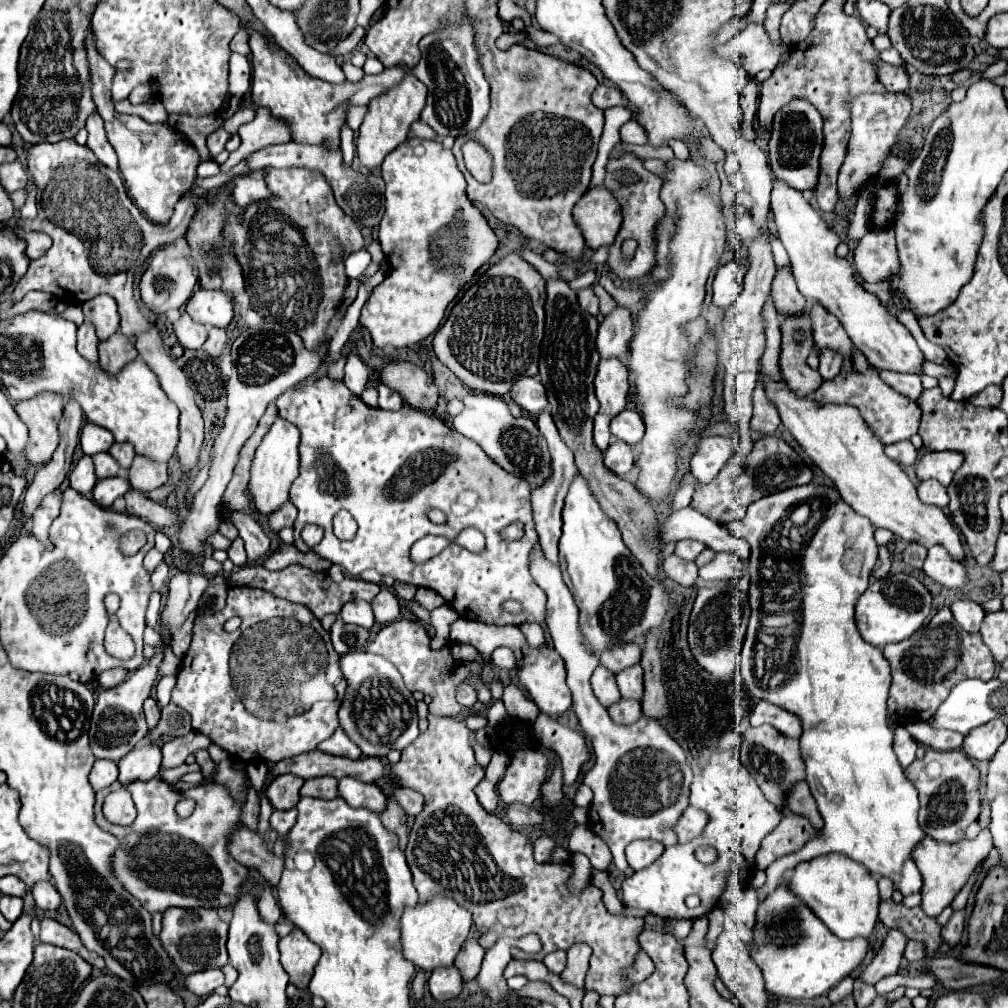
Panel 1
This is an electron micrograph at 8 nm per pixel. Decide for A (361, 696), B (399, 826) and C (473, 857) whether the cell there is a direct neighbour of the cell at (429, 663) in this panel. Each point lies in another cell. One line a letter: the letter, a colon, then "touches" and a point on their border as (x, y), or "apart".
A: touches (394, 667)
B: apart
C: touches (444, 715)

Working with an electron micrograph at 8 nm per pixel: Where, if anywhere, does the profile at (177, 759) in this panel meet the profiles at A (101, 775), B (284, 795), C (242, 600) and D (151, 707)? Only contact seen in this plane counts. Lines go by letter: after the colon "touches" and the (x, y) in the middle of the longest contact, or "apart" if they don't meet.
A: apart
B: apart
C: touches (202, 733)
D: apart

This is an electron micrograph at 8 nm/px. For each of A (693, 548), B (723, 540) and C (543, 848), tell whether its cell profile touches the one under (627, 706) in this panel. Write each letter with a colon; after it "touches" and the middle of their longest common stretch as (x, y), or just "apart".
A: apart
B: apart
C: apart

